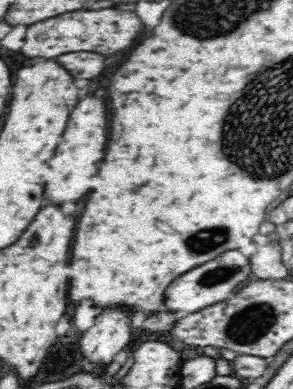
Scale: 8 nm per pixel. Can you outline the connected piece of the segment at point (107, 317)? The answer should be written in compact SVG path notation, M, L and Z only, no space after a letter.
M109 306L99 312L96 320L83 332L81 350L91 361L110 363L117 352L133 339L133 312L125 306Z

